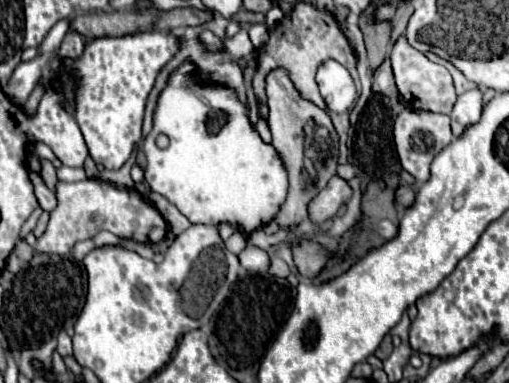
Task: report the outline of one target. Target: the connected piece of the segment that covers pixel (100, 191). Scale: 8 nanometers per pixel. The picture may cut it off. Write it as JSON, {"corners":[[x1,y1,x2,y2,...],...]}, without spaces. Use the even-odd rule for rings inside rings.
{"corners":[[85,179,77,183,57,183,55,185,57,205,49,213,47,229,37,237,35,253,57,253,67,255,75,241,95,237,101,229,111,231,121,239,135,239,139,243,155,245,167,233,167,223,161,213,149,205,135,189,117,189,99,179],[139,215,139,217,137,217]]}

